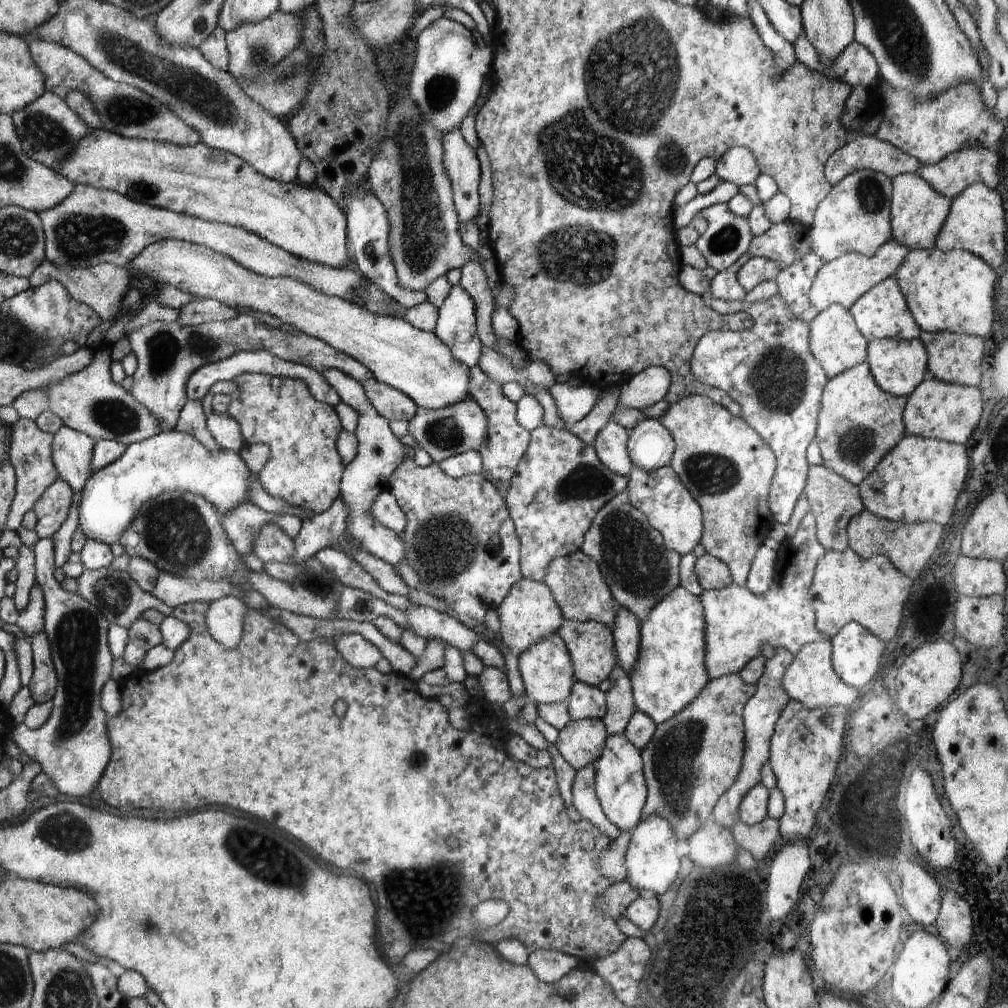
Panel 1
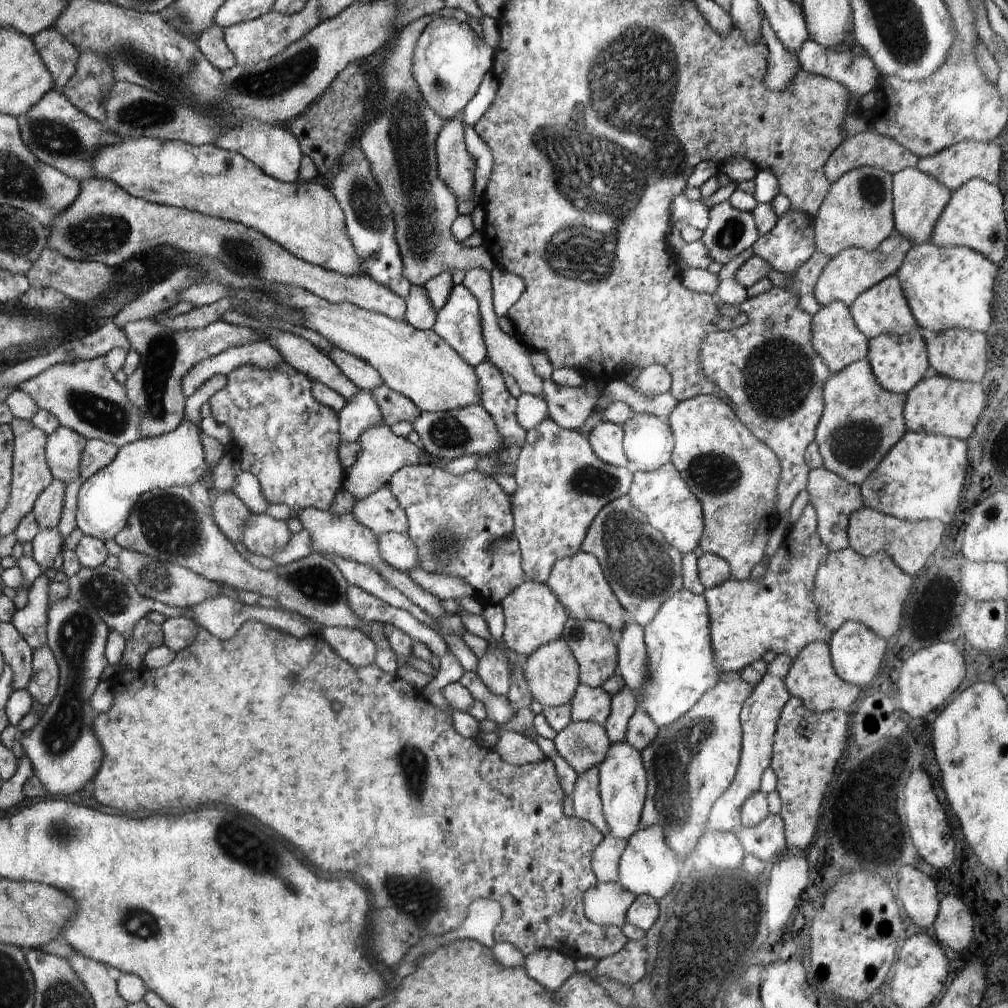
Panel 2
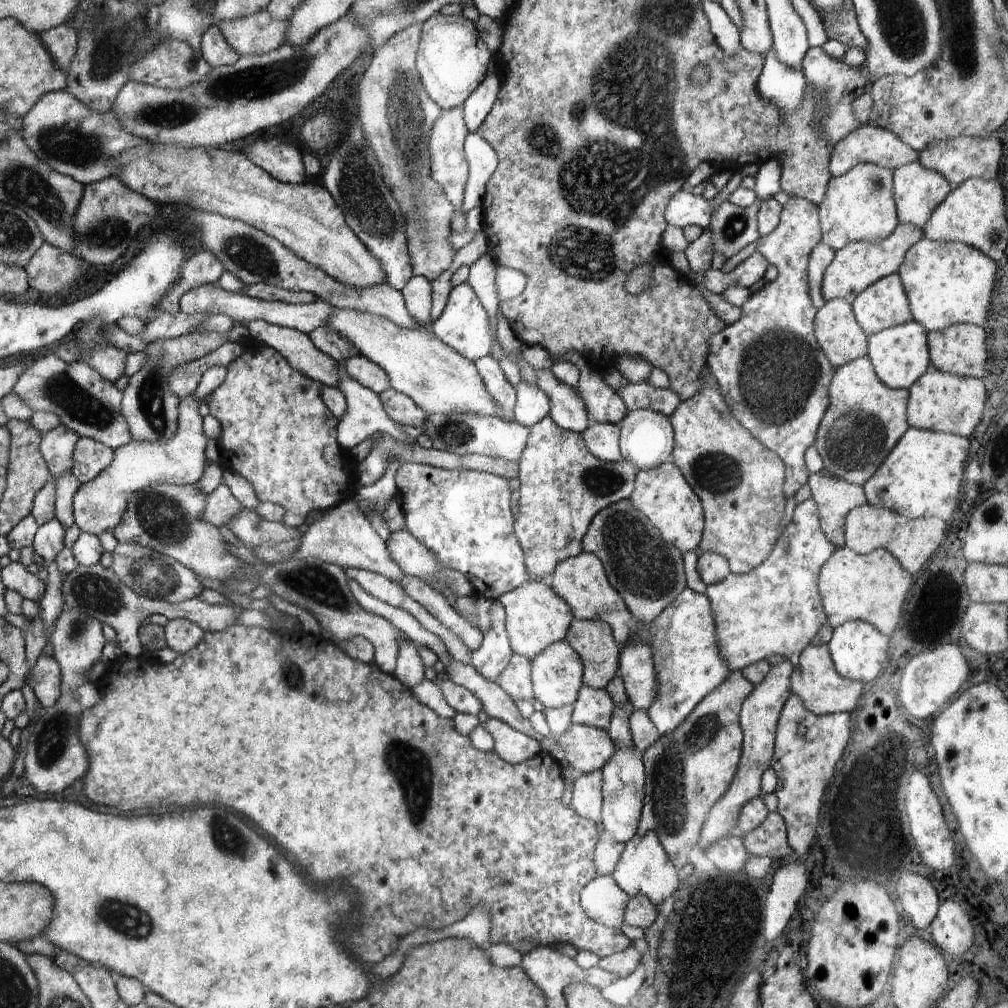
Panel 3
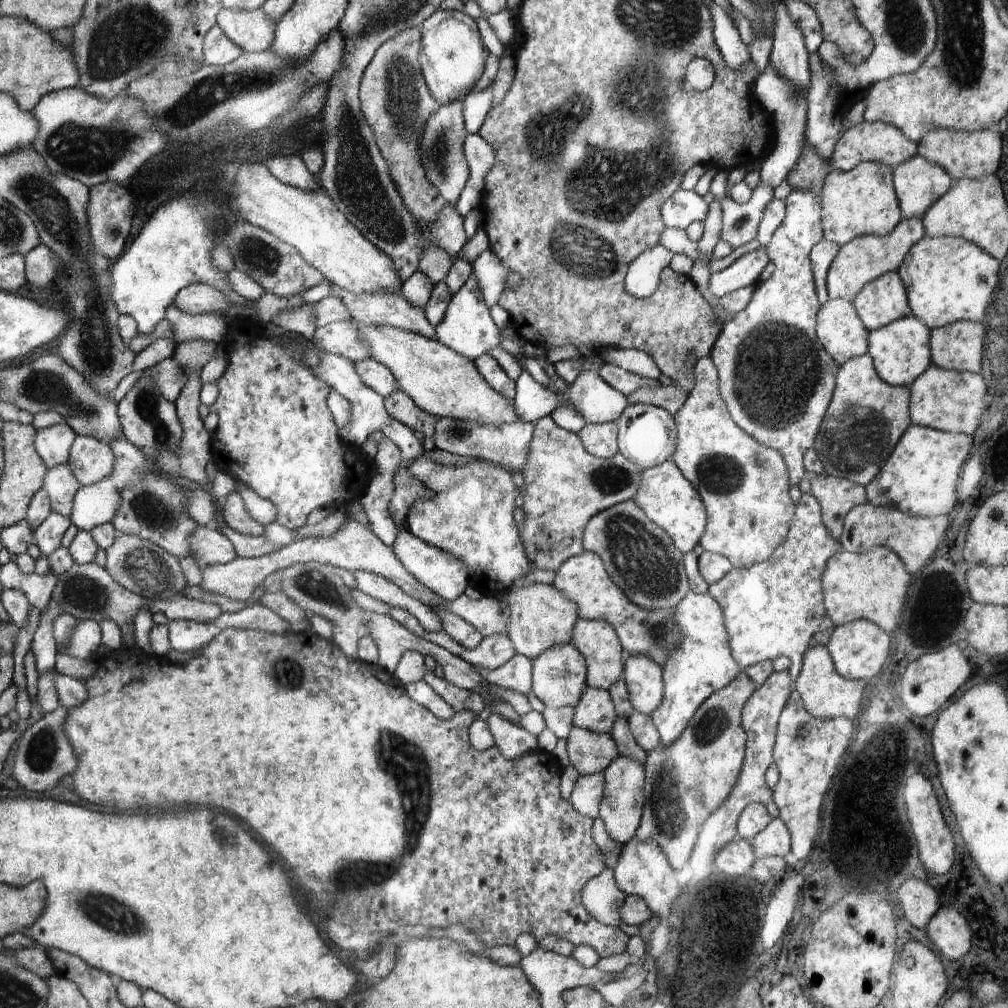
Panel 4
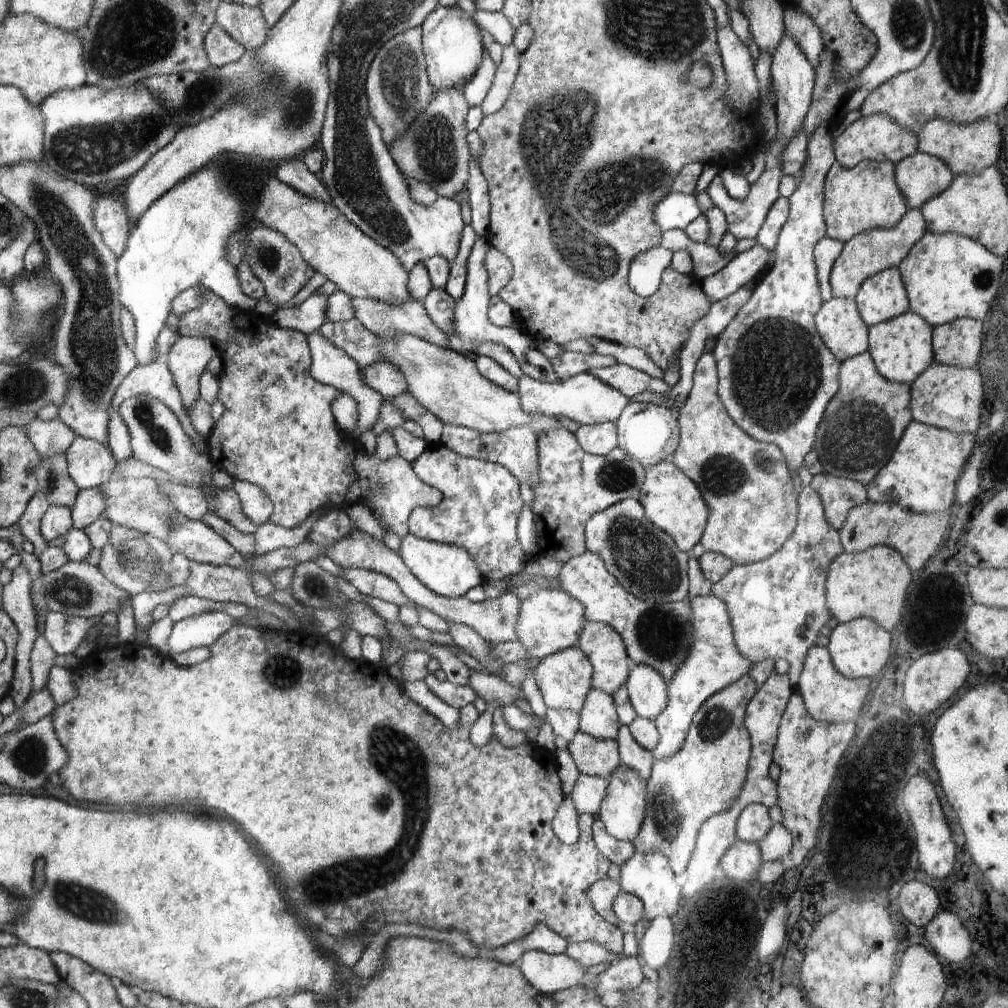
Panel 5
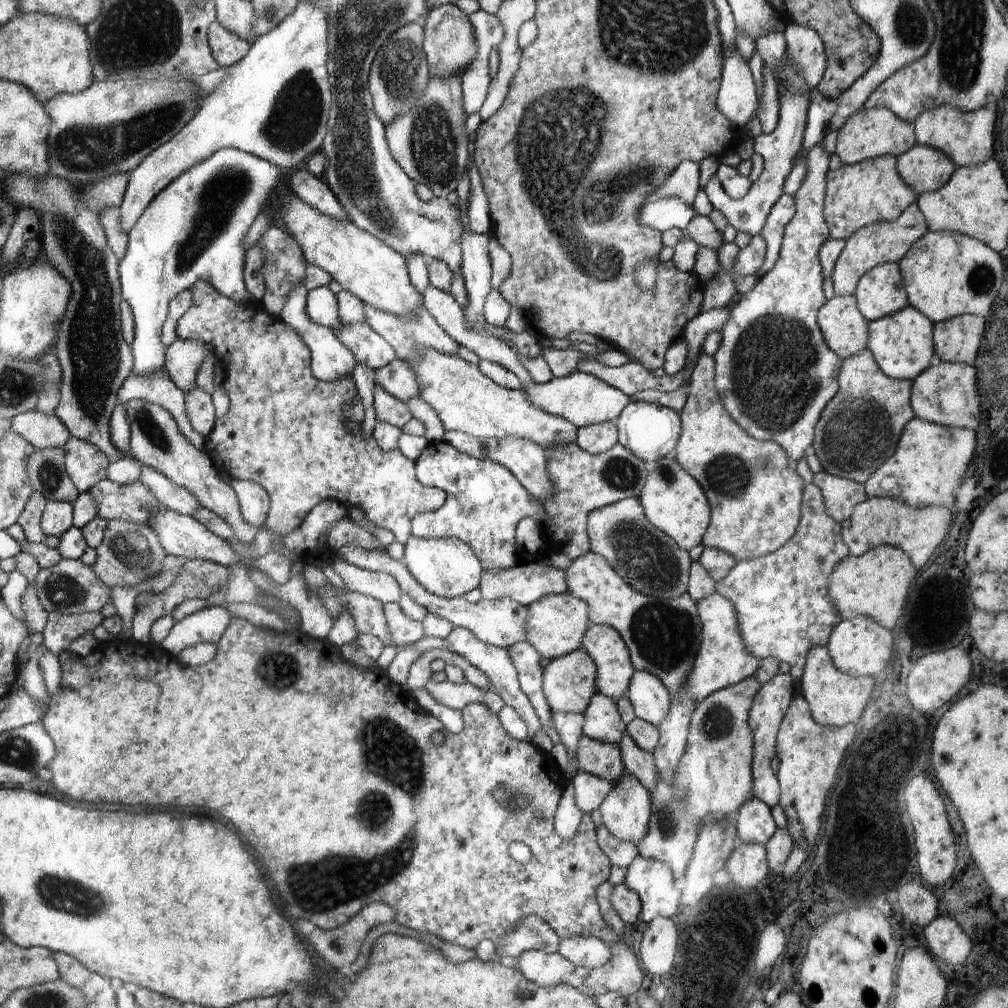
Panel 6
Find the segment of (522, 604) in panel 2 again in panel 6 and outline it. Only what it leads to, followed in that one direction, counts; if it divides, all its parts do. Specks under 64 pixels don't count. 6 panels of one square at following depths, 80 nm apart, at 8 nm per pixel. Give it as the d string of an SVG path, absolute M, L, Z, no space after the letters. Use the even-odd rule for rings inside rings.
M566 591L558 594L545 594L526 608L525 640L538 651L542 659L556 659L560 655L565 655L581 647L583 634L590 626L589 606L584 600Z

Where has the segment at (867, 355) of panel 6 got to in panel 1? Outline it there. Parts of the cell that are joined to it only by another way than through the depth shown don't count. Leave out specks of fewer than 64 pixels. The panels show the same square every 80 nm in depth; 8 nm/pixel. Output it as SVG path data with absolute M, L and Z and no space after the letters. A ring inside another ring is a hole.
M867 361L828 379L821 396L821 409L814 438L820 447L823 465L852 484L859 485L905 435L903 412L906 403L907 397L888 394L876 384Z

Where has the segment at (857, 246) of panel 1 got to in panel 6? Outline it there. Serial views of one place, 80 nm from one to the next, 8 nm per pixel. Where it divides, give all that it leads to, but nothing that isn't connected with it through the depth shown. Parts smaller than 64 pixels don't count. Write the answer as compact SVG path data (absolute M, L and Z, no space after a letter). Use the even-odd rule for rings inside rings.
M834 153L826 178L823 213L830 239L846 240L859 228L870 223L896 220L917 200L913 189L899 175L897 158L890 155L872 160L864 159L858 164L849 165Z

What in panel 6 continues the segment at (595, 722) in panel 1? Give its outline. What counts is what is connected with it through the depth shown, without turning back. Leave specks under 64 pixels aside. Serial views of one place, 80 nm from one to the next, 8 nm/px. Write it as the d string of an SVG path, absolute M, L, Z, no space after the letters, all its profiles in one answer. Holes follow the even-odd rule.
M582 735L575 750L577 770L603 778L612 784L625 772L618 743L605 743Z

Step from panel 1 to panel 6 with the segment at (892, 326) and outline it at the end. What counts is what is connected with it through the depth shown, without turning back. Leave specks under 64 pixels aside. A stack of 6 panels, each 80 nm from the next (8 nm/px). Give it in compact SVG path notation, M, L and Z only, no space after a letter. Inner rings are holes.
M884 263L871 268L860 278L853 295L858 310L868 323L909 305L899 263Z

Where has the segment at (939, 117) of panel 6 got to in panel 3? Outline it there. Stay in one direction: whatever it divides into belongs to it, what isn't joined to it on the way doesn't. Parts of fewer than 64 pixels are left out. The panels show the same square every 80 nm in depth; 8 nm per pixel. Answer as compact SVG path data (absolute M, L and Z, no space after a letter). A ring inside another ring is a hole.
M956 136L950 140L930 142L919 153L919 162L924 168L936 170L942 174L951 186L958 186L970 178L981 180L993 180L998 177L1003 149L998 138L986 136L986 138L973 138L970 136Z

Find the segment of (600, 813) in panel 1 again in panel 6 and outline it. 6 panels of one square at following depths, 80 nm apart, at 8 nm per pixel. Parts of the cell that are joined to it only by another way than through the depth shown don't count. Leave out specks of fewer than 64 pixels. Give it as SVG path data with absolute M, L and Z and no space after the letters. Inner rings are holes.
M576 770L570 781L575 788L575 801L583 813L598 810L602 801L613 789L613 784L603 778Z

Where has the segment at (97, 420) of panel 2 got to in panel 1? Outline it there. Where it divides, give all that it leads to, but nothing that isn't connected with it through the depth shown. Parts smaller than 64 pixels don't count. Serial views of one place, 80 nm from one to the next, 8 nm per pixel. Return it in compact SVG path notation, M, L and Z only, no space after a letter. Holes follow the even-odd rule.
M97 347L94 353L92 362L84 370L44 389L49 398L49 410L56 413L64 425L86 433L96 441L115 440L125 447L161 433L161 422L132 394L113 382L110 350Z

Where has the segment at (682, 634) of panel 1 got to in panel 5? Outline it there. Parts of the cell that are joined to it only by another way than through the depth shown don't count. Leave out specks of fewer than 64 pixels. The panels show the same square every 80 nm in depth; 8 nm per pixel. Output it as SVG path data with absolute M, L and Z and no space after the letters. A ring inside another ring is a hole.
M712 594L693 596L689 604L693 621L693 641L685 659L667 682L666 706L653 720L659 732L659 741L651 753L653 758L657 759L678 752L692 724L693 716L702 704L719 690L734 684L734 681L740 679L752 666L751 662L736 648L730 617L727 613L728 608L722 600Z

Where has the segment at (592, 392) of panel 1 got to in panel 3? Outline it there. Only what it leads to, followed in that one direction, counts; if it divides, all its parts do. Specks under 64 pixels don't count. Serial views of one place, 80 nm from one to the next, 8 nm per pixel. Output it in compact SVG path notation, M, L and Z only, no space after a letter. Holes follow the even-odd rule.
M536 370L537 388L550 400L549 416L562 430L582 433L588 427L588 412L584 400L576 394L576 389L554 378L550 370Z

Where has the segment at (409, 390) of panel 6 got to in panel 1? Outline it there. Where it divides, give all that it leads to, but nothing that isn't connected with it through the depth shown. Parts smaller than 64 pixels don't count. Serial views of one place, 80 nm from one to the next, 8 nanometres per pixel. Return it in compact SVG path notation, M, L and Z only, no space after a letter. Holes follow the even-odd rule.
M236 312L230 320L201 325L181 325L177 320L171 323L151 322L133 332L129 343L137 358L137 369L133 374L134 386L130 394L161 422L163 431L176 428L182 407L188 399L185 387L194 371L206 363L223 361L240 351L267 350L282 360L300 363L321 373L332 368L338 369L360 384L367 378L374 378L366 366L335 349L333 345L304 333L274 328L262 319L242 312Z

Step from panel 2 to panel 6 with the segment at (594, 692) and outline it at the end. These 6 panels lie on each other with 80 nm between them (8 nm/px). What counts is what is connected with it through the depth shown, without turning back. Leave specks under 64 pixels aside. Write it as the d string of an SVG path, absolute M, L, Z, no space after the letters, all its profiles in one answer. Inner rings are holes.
M594 693L583 714L583 735L592 740L619 744L627 725L620 719L616 706L614 699Z

